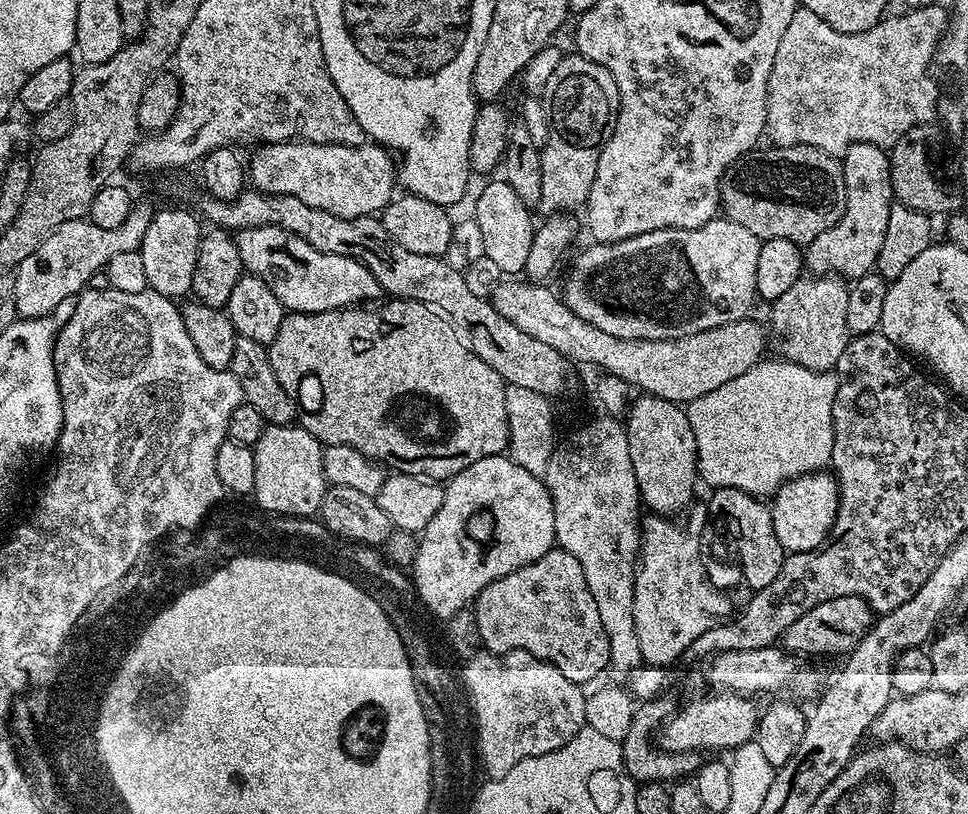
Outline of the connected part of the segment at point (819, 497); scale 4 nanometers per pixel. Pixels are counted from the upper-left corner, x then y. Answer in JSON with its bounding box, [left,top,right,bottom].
[770,471,840,553]

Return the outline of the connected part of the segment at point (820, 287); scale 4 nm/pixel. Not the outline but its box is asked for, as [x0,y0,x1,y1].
[769,274,850,372]

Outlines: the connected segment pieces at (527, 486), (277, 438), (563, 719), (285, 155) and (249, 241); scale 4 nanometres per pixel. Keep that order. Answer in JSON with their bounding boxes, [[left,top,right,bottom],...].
[[410,455,555,618],[252,423,326,517],[462,650,586,779],[250,140,398,218],[234,228,381,312]]

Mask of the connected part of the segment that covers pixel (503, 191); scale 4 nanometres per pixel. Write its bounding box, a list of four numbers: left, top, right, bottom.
[474,178,534,274]

